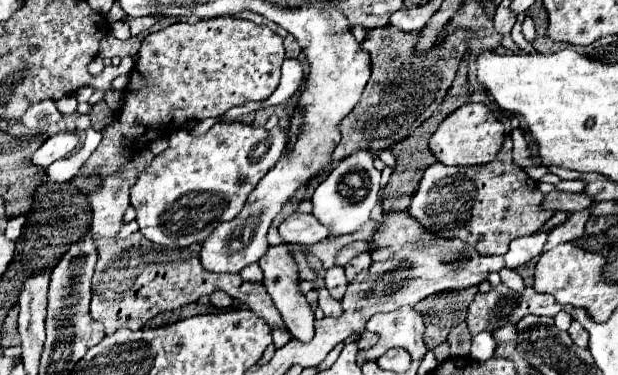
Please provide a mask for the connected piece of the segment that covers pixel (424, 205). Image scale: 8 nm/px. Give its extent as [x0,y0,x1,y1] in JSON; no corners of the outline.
[409,137,553,255]

